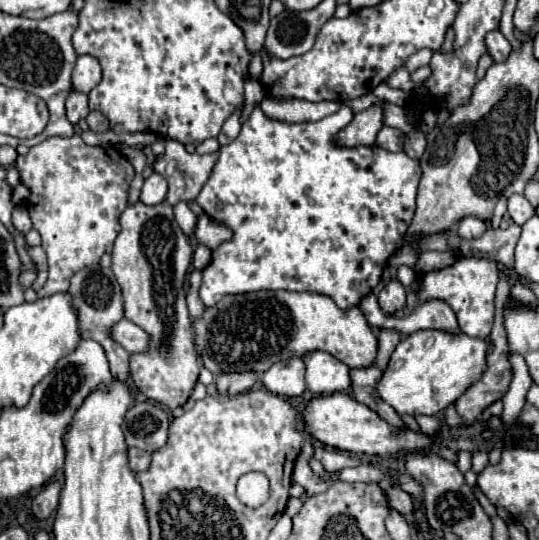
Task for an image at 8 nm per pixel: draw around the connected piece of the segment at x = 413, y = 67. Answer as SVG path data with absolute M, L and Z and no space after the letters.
M421 49L421 51L417 51L413 57L409 57L409 61L405 63L405 67L407 67L409 73L413 73L413 71L417 71L419 67L429 65L429 61L431 61L431 51L429 51L429 49Z

